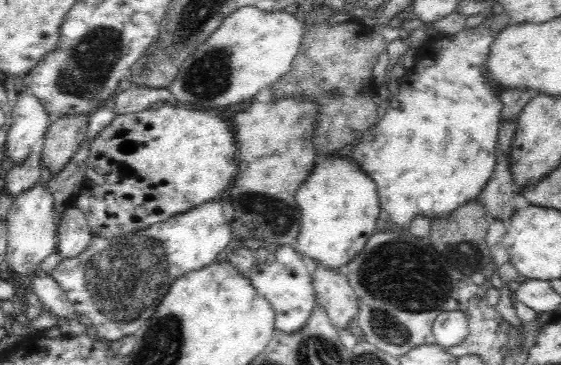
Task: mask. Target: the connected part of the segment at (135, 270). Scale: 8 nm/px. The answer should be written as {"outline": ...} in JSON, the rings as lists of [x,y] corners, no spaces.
{"outline":[[[223,200],[206,201],[197,207],[189,208],[188,212],[182,212],[164,222],[152,224],[144,230],[136,230],[127,235],[114,235],[109,239],[93,235],[90,244],[80,254],[63,258],[51,270],[52,276],[64,289],[65,296],[72,303],[75,312],[90,318],[91,324],[97,328],[99,338],[113,342],[123,336],[130,336],[154,314],[158,303],[178,276],[216,261],[218,254],[232,242],[232,226],[224,217]]]}

